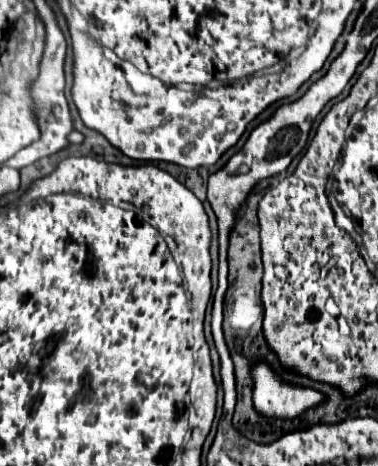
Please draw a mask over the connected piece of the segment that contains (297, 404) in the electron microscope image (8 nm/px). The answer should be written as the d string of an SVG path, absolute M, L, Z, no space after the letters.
M265 362L253 364L253 404L259 414L275 418L295 418L303 410L323 402L323 394L311 388L285 384Z

